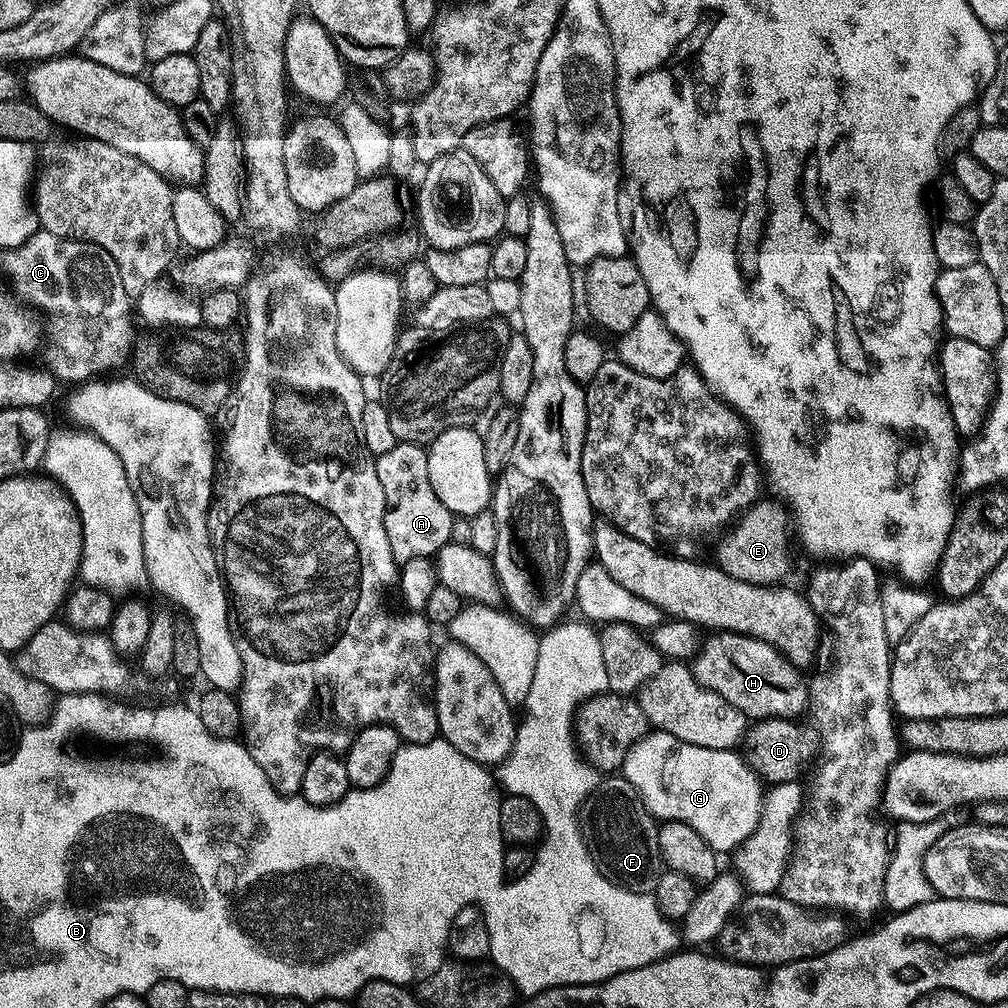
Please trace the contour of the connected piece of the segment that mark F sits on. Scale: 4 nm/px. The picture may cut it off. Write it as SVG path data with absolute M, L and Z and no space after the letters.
M608 774L599 781L597 787L584 803L582 809L582 835L596 863L598 871L610 882L628 892L655 893L658 878L666 871L664 859L658 850L658 821L648 813L638 790L622 774Z

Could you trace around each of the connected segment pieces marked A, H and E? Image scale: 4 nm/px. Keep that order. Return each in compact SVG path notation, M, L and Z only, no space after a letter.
M397 442L394 450L386 450L375 461L384 495L386 538L397 565L423 556L435 557L436 551L452 540L454 517L449 508L442 506L442 498L434 494L434 486L430 486L427 451L419 444Z
M717 631L706 644L701 643L691 661L694 678L703 688L714 690L730 706L734 706L749 721L791 720L805 715L809 707L808 680L805 673L785 658L772 644L753 636Z
M771 499L757 500L739 517L735 527L723 537L725 540L720 546L719 563L726 574L742 582L776 586L787 581L784 579L792 568L792 532L788 529L790 512L779 499Z

